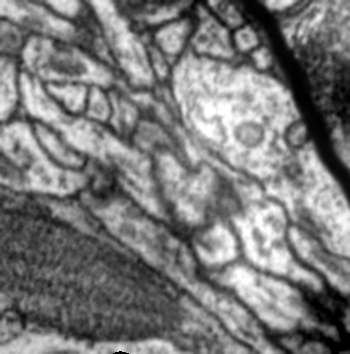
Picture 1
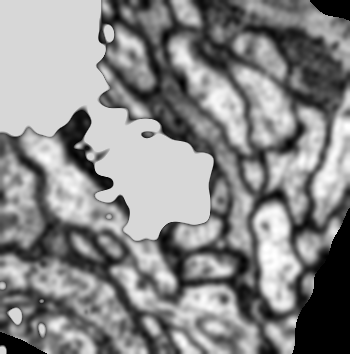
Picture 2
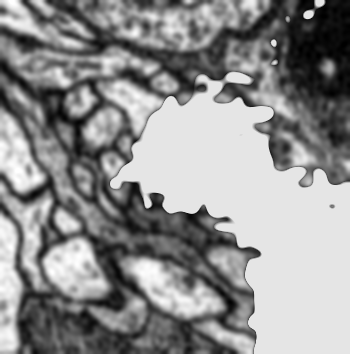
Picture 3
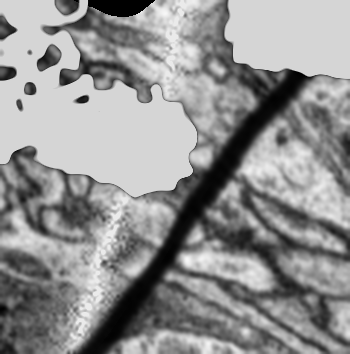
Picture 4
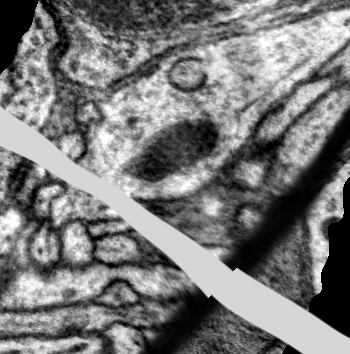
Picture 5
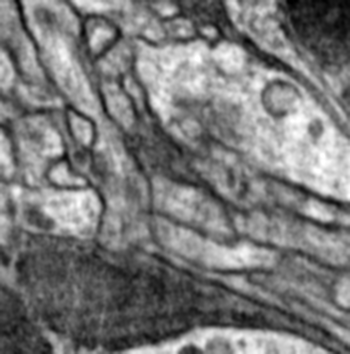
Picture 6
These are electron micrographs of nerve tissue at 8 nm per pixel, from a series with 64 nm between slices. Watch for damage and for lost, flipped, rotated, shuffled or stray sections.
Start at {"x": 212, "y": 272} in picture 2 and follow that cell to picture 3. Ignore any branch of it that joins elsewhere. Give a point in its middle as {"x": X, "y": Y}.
{"x": 80, "y": 102}

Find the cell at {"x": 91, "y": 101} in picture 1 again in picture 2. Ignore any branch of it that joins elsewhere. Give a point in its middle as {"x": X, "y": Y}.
{"x": 217, "y": 200}

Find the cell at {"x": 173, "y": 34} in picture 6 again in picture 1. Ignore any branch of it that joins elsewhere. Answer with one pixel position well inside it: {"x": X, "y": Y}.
{"x": 246, "y": 40}

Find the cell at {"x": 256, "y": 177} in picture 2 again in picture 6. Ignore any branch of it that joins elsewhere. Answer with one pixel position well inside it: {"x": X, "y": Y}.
{"x": 60, "y": 176}

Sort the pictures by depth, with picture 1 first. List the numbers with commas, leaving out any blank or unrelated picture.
1, 4, 6, 5, 3, 2

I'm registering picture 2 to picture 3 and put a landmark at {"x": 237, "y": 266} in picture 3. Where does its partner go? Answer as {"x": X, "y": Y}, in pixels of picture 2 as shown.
{"x": 128, "y": 53}

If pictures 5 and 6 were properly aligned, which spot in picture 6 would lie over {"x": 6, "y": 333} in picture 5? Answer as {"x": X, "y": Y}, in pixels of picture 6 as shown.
{"x": 12, "y": 45}

